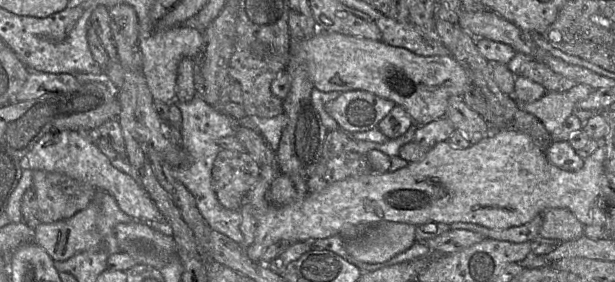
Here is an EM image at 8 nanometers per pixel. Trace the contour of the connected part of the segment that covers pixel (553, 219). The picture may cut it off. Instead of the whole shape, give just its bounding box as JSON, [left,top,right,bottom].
[539,208,584,242]

